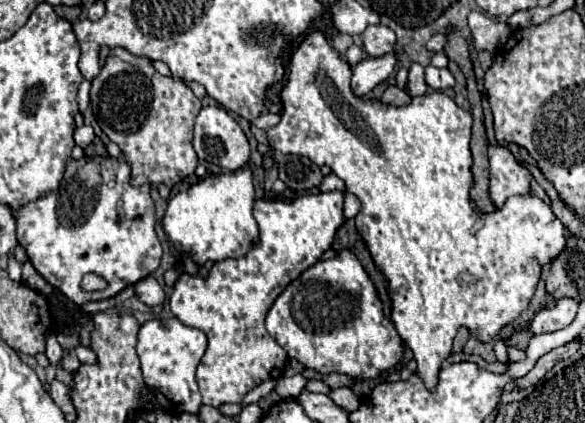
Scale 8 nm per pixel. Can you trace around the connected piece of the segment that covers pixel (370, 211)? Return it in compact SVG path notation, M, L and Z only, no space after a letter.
M313 31L305 37L305 41L297 47L297 51L293 53L291 61L289 61L289 77L287 77L287 83L281 91L281 103L283 103L283 113L281 113L281 121L271 127L267 131L267 137L269 137L269 145L271 149L279 151L279 153L293 153L293 155L305 155L309 157L313 163L317 163L319 167L321 165L327 165L331 167L331 171L345 181L347 189L359 197L361 201L361 211L357 213L355 217L355 227L359 231L359 235L363 237L377 269L385 275L387 279L387 291L389 291L389 299L391 299L391 321L397 329L397 333L401 335L401 339L411 347L413 351L413 357L417 361L417 371L423 379L423 383L433 391L435 385L437 385L437 373L441 369L441 363L449 357L451 353L451 343L453 343L453 337L457 333L459 327L467 327L469 333L479 339L481 343L487 343L491 339L495 339L499 335L499 331L513 323L529 305L535 289L537 289L537 283L539 283L539 277L541 277L541 271L547 263L553 263L559 253L565 249L567 245L567 235L565 235L565 225L553 215L551 207L535 197L533 193L525 193L525 195L517 195L517 197L509 197L505 201L505 205L501 209L495 209L493 213L481 213L475 209L475 203L469 195L469 191L473 189L475 185L475 179L473 179L473 171L471 171L471 151L469 151L469 139L471 139L471 123L473 123L473 117L469 111L457 107L457 103L445 95L443 91L431 91L429 95L421 95L421 97L415 97L413 103L405 105L405 107L393 107L393 105L383 105L383 103L373 103L373 101L365 101L365 99L359 99L353 95L351 91L351 65L329 45L329 41L325 39L325 35L321 31Z

